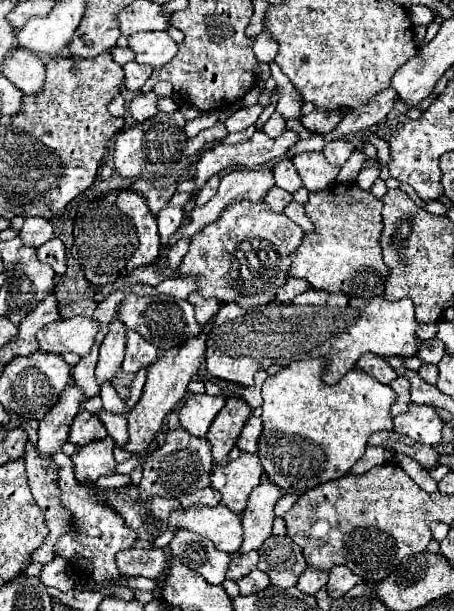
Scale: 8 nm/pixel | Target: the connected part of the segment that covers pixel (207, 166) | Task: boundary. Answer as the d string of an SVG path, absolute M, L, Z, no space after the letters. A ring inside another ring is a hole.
M285 130L285 134L281 134L279 138L269 138L269 136L265 136L263 132L255 132L255 134L253 134L247 142L243 142L243 144L235 144L235 146L215 144L215 146L209 148L207 152L203 152L201 160L197 162L197 174L193 176L195 190L191 192L187 204L195 204L195 198L197 198L197 194L201 192L201 186L203 186L213 174L219 174L219 172L225 170L227 166L229 166L229 168L235 168L235 166L241 166L241 168L257 168L257 166L263 166L263 164L267 164L269 160L285 154L297 140L299 140L299 136L297 136L293 130Z

